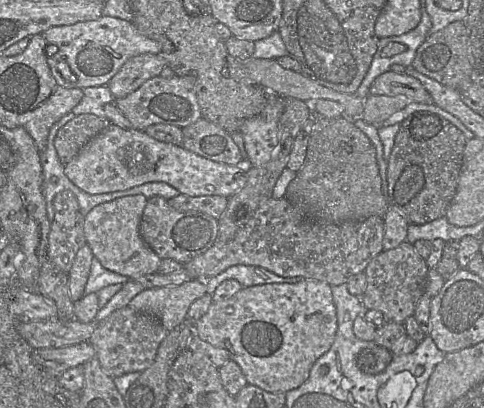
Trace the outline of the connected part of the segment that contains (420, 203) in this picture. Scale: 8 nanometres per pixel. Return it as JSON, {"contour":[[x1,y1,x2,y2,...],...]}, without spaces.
{"contour":[[419,110,404,119,387,160,389,207,398,210,409,224,423,225,445,217,457,191,467,140,457,127,432,112]]}

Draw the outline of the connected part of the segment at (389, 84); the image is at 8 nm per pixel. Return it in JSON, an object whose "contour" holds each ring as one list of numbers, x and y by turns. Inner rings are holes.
{"contour":[[387,71,379,75,370,86,370,94,387,96,406,96,411,101,433,104,431,94,419,80,406,75]]}

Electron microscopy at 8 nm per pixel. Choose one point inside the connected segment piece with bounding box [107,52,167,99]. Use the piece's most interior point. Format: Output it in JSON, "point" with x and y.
{"point":[135,71]}

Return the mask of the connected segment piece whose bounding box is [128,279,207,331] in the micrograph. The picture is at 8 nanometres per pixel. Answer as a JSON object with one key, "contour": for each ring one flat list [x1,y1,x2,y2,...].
{"contour":[[190,279,175,286,145,288,128,306,156,316,163,326,171,331,186,321,191,304,206,293,205,280]]}

